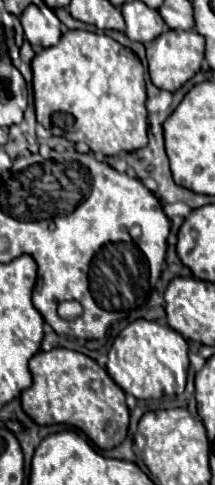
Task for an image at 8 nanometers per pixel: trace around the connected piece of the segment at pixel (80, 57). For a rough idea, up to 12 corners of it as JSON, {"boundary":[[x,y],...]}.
{"boundary":[[68,30],[34,56],[36,118],[104,156],[148,144],[144,68]]}

